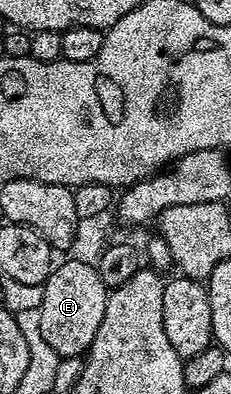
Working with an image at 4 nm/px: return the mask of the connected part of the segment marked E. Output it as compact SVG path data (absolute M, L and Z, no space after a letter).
M84 261L59 262L43 287L40 330L44 340L61 358L83 356L100 329L109 296L109 290L96 267L91 262L88 264Z

